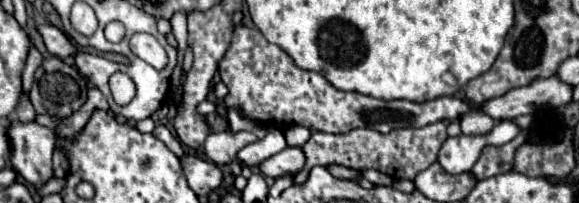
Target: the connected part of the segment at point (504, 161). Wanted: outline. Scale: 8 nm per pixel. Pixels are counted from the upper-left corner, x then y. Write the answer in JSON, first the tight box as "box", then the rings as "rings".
{"box":[472,129,528,181],"rings":[[[528,129],[520,131],[520,135],[502,145],[502,147],[494,147],[494,145],[488,145],[482,149],[480,153],[480,159],[476,161],[476,165],[472,167],[472,177],[476,181],[482,181],[482,179],[488,179],[492,175],[498,175],[498,173],[508,173],[512,169],[512,163],[514,163],[514,149],[524,143],[528,137]]]}

